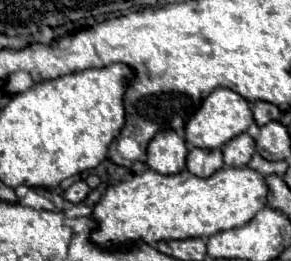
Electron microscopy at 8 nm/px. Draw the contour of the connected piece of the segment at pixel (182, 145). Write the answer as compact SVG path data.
M162 130L152 138L146 150L146 164L160 174L176 174L186 168L188 146L174 130Z

